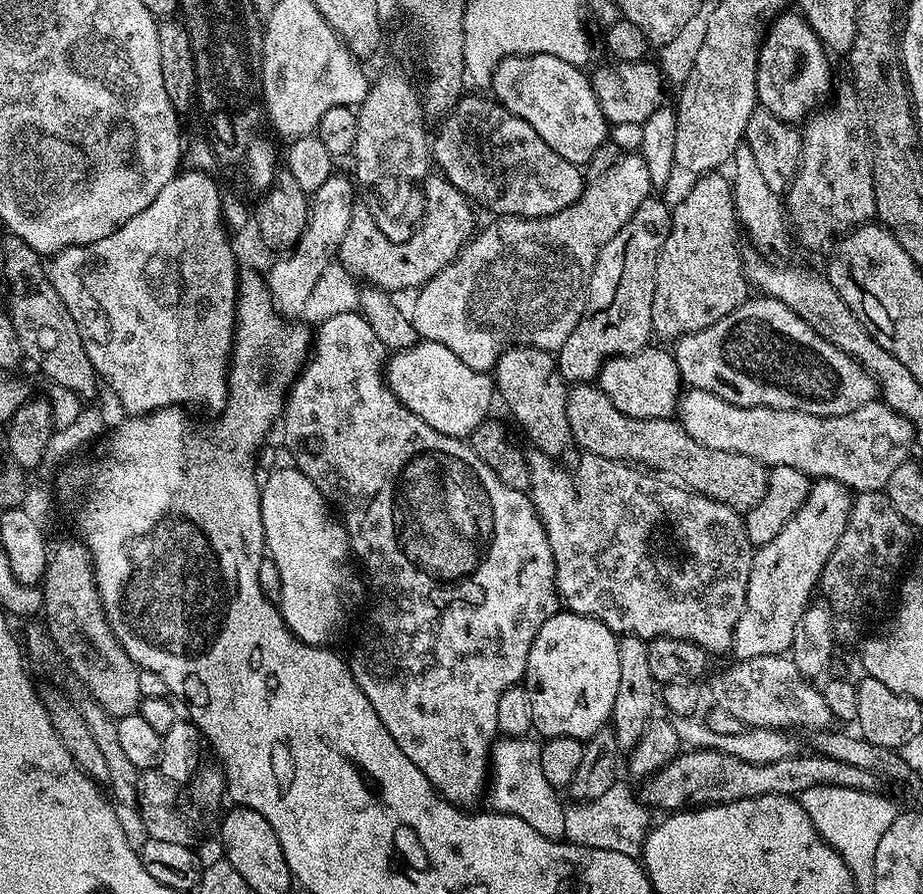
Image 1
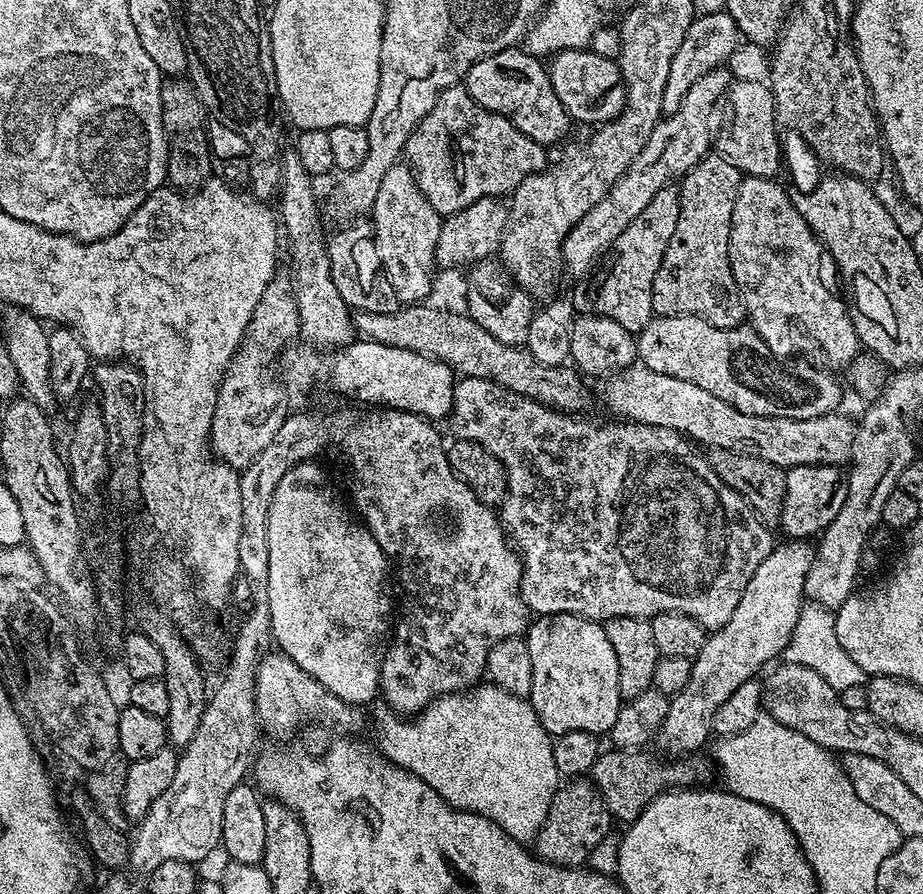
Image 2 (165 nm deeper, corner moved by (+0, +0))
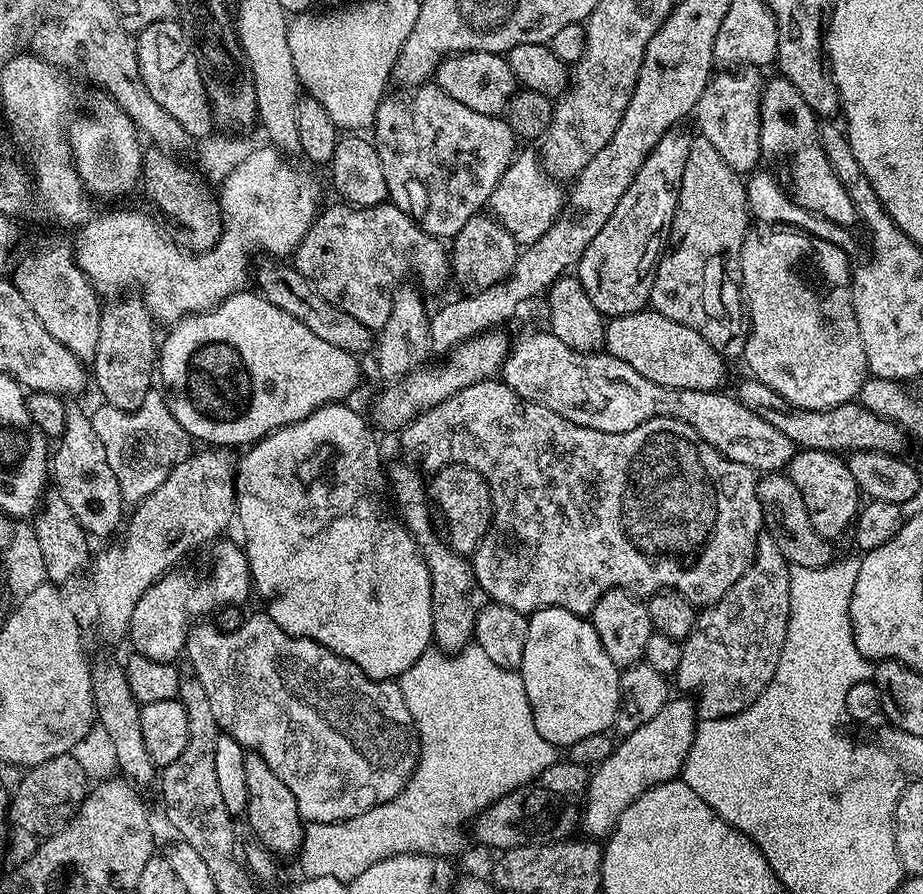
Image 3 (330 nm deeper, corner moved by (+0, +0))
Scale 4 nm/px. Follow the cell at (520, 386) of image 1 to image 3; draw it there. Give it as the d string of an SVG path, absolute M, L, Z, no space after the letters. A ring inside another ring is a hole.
M477 214L451 239L450 270L453 279L464 288L463 291L470 294L481 292L508 279L519 253L519 245L501 222L491 215Z

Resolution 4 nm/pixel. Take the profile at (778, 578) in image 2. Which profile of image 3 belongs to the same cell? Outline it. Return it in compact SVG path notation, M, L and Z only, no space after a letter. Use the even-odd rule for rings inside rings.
M688 698L680 699L684 700L669 699L668 704L662 706L650 722L646 722L646 726L638 726L634 734L623 737L613 747L606 762L591 769L588 787L582 797L582 811L578 816L578 824L580 820L585 837L611 836L618 818L643 792L667 780L675 780L683 773L686 754L690 754L690 746L694 742L698 717L695 703Z

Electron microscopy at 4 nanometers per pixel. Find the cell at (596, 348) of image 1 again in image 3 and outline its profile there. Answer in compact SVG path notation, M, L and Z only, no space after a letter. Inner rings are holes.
M684 126L674 127L658 138L654 150L650 150L638 174L634 174L634 182L622 194L622 202L614 206L614 214L610 214L606 226L602 226L594 242L586 246L586 254L582 254L578 265L580 285L605 317L638 312L649 303L656 266L662 259L664 243L670 237L676 217L682 172L686 170L692 138L693 133L687 132Z

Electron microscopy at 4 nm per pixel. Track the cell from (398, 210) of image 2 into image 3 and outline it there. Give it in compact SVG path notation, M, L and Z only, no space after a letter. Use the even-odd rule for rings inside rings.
M404 282L397 287L392 296L390 318L386 318L384 327L379 329L378 339L370 351L362 356L362 376L365 381L379 386L394 384L407 376L415 368L425 363L424 355L429 355L428 342L429 313L424 313L424 300L421 289L415 283ZM421 296L421 297L420 297Z

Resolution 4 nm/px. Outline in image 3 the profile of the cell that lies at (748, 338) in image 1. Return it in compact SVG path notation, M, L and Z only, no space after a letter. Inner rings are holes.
M651 310L611 317L604 330L604 348L607 355L626 362L626 366L638 370L638 374L642 374L642 378L650 378L650 382L658 382L658 386L715 392L721 387L720 383L723 382L724 375L728 372L727 366L724 365L727 364L725 357L716 352L714 346L710 346L710 342L706 342L706 338L702 338L702 334Z

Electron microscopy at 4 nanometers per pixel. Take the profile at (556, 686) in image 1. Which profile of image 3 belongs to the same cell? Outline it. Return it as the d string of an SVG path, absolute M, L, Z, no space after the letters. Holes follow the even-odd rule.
M561 608L531 613L518 671L526 686L534 726L557 749L567 750L581 738L608 732L615 725L621 669L602 650L591 619Z

